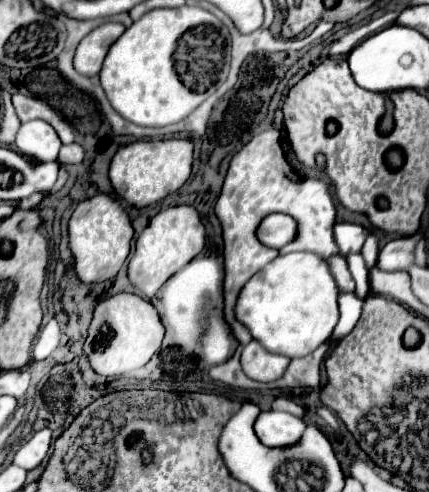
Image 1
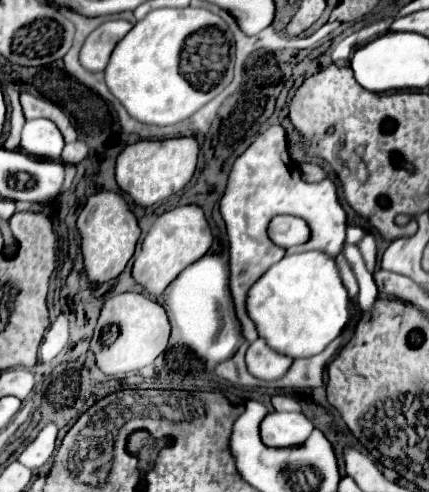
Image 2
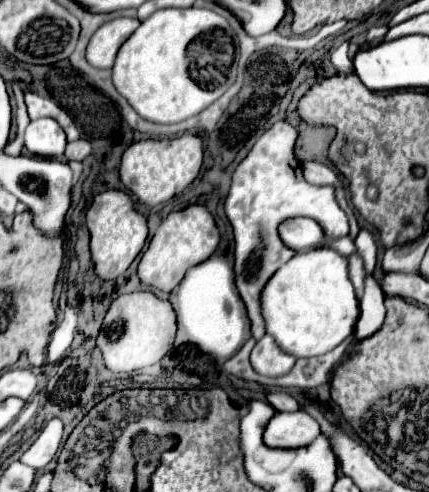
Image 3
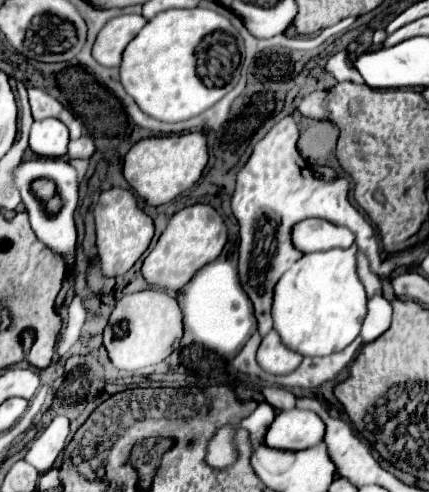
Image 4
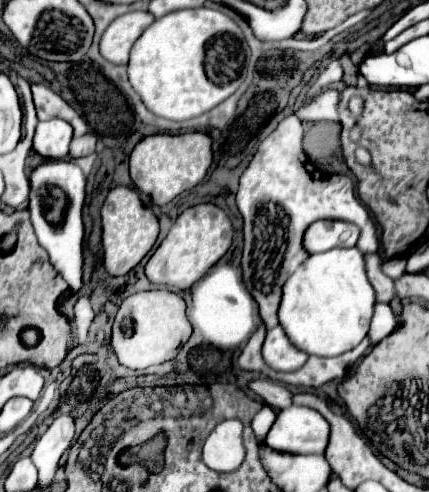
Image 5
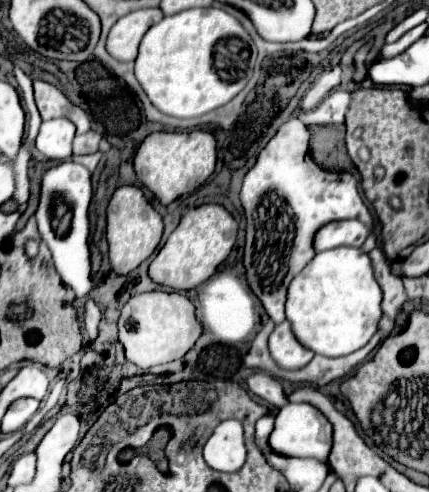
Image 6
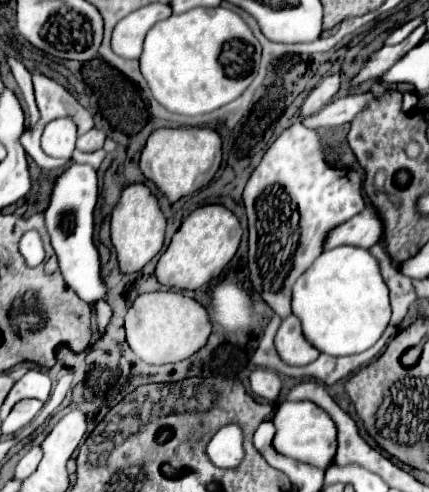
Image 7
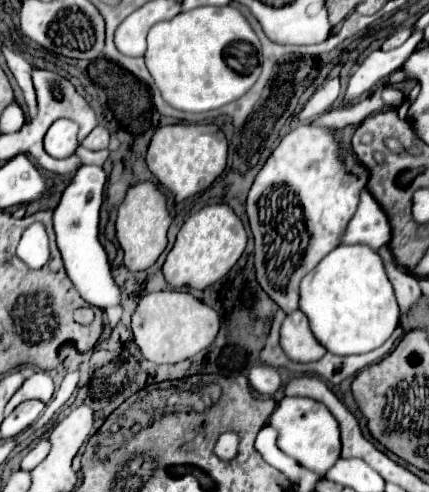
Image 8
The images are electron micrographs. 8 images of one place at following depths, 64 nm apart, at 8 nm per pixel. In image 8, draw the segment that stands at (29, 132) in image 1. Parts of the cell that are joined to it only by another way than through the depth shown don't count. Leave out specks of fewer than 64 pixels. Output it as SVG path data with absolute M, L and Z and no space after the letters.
M60 118L48 128L44 136L44 150L52 158L68 158L78 148L76 134L78 134L78 126L72 120Z

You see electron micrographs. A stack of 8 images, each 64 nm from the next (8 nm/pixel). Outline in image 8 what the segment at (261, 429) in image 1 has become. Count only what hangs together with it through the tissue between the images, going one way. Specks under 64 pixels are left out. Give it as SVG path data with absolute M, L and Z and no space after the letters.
M284 396L270 416L270 426L278 430L276 444L280 450L320 476L324 476L326 470L330 470L340 458L340 430L336 428L336 418L316 400Z

